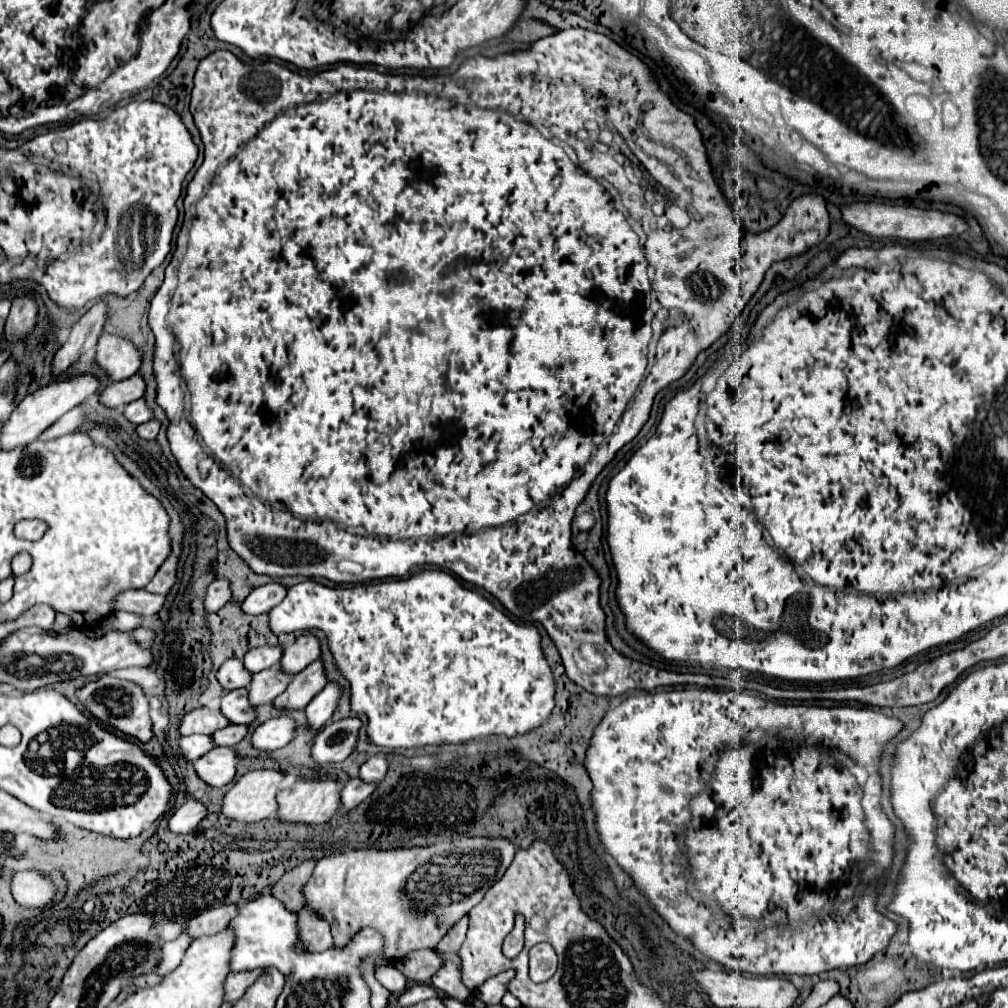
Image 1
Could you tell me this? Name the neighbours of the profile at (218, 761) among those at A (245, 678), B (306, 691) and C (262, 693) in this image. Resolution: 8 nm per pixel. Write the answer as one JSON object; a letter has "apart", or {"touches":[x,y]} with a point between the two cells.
{"A":"apart","B":"apart","C":"apart"}

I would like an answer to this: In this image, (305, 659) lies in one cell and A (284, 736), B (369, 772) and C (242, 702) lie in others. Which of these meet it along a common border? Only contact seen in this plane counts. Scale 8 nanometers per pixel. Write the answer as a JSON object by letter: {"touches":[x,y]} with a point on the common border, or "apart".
{"A":"apart","B":"apart","C":"apart"}

